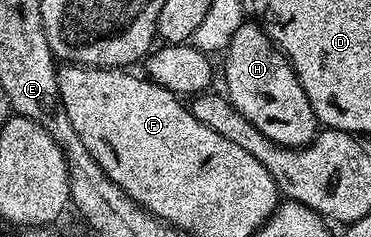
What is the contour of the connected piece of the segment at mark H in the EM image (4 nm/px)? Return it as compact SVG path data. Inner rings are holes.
M245 20L233 33L223 62L223 78L227 81L226 97L269 140L278 146L308 146L315 139L317 123L309 104L309 96L301 88L291 61L273 44L258 21Z

